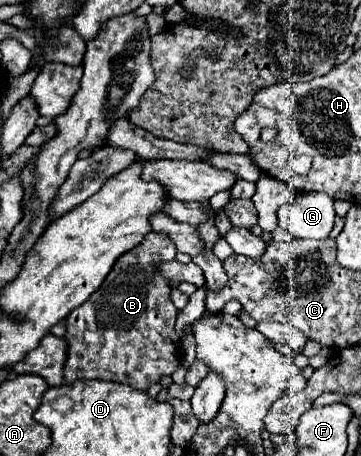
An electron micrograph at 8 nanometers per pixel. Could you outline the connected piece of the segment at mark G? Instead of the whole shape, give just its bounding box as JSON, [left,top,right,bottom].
[277,192,333,238]

